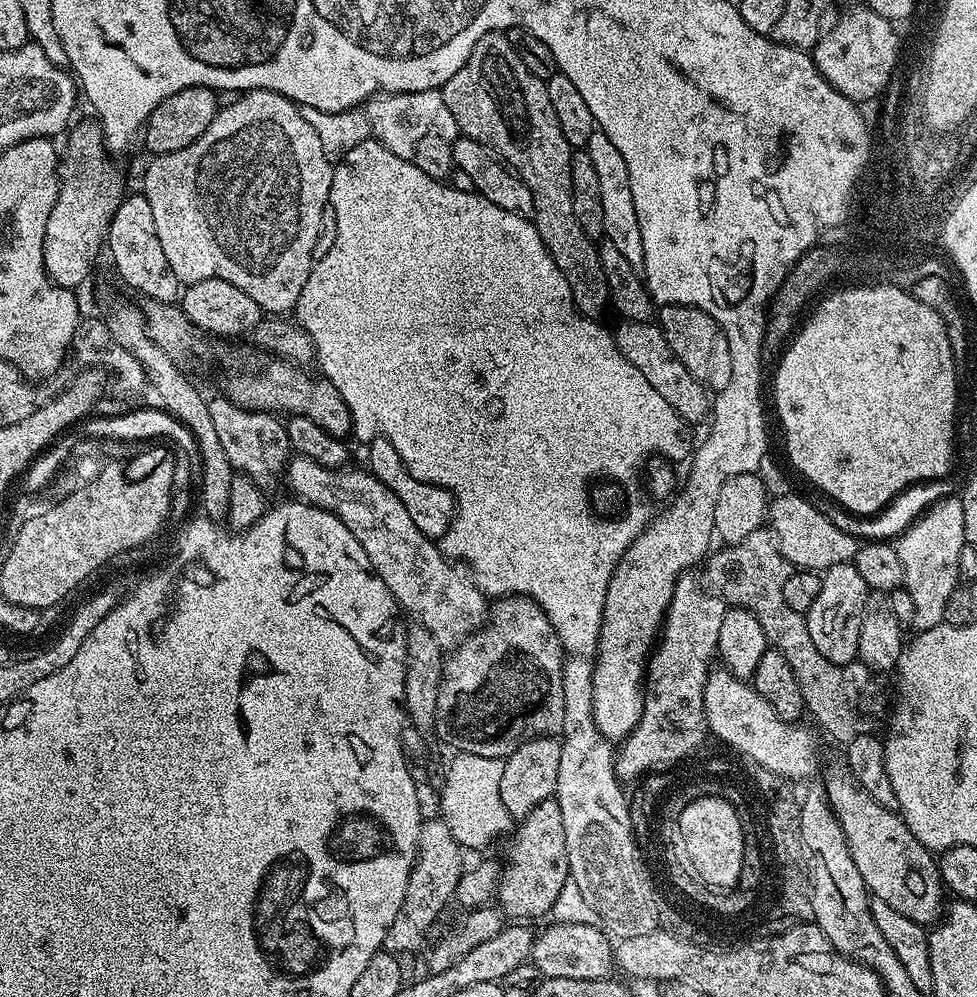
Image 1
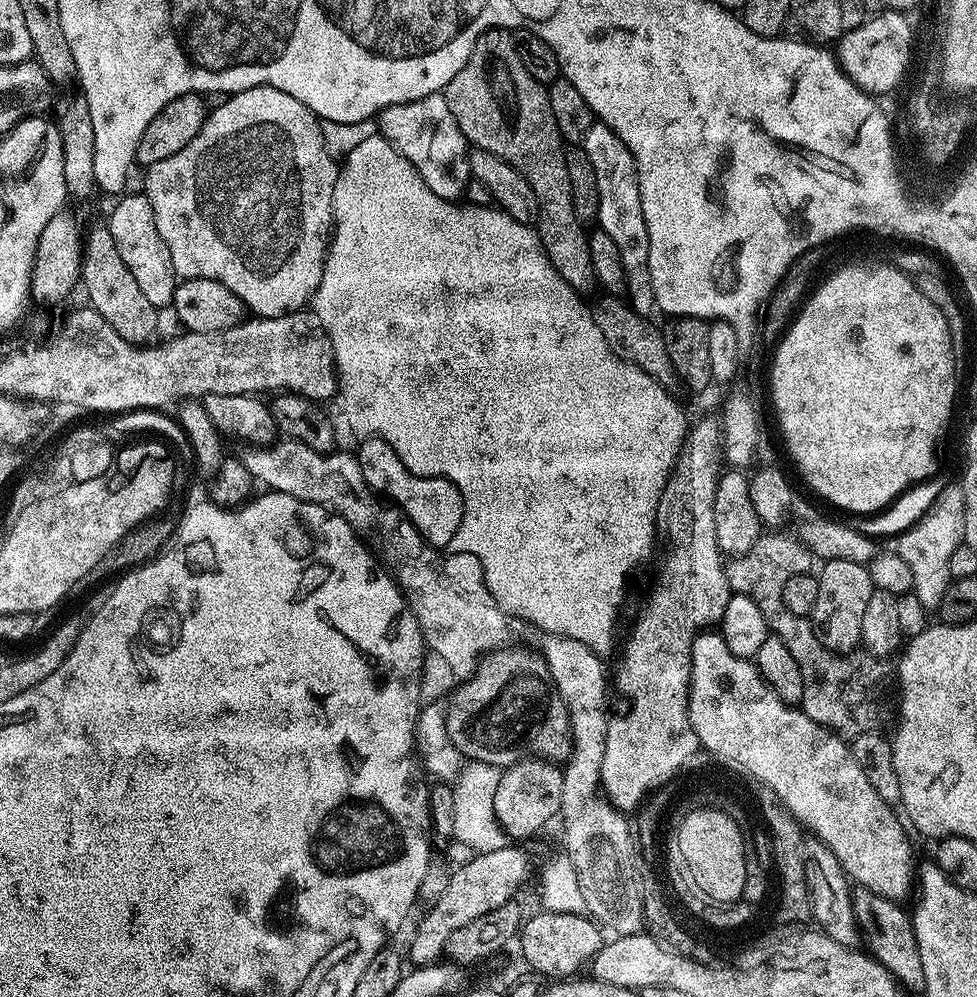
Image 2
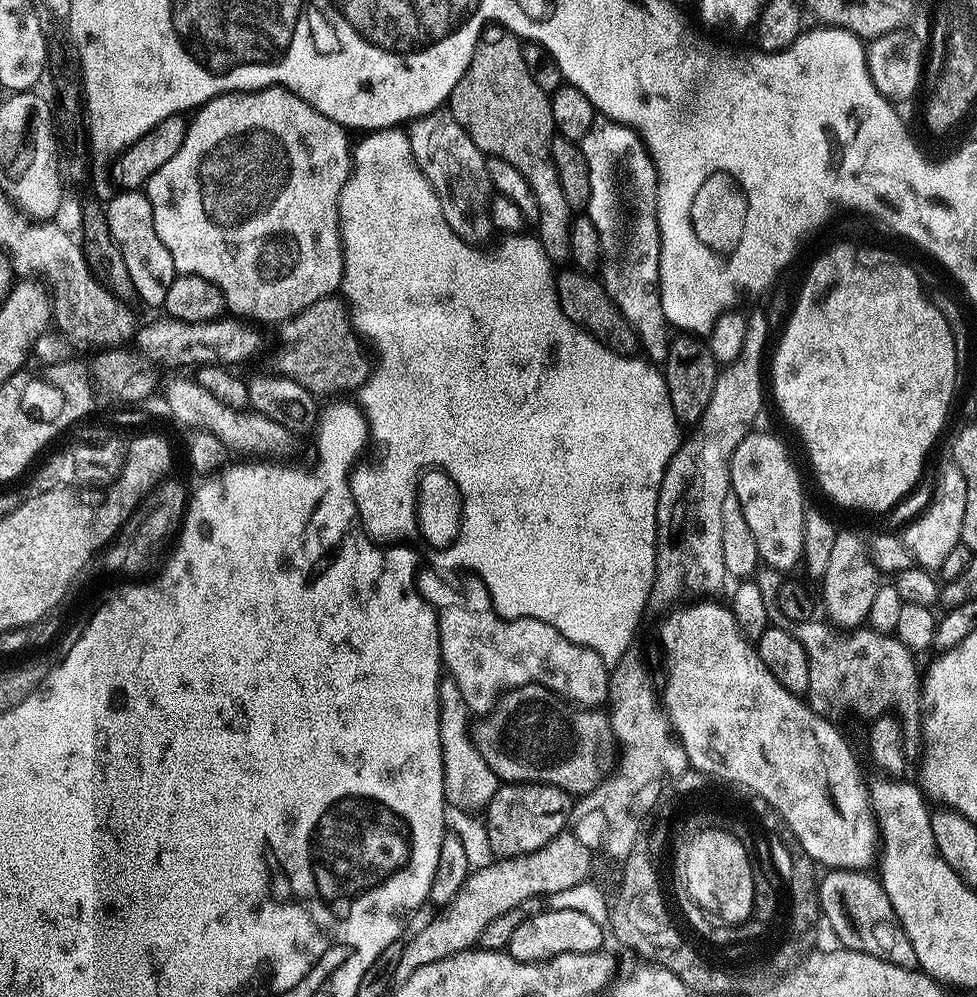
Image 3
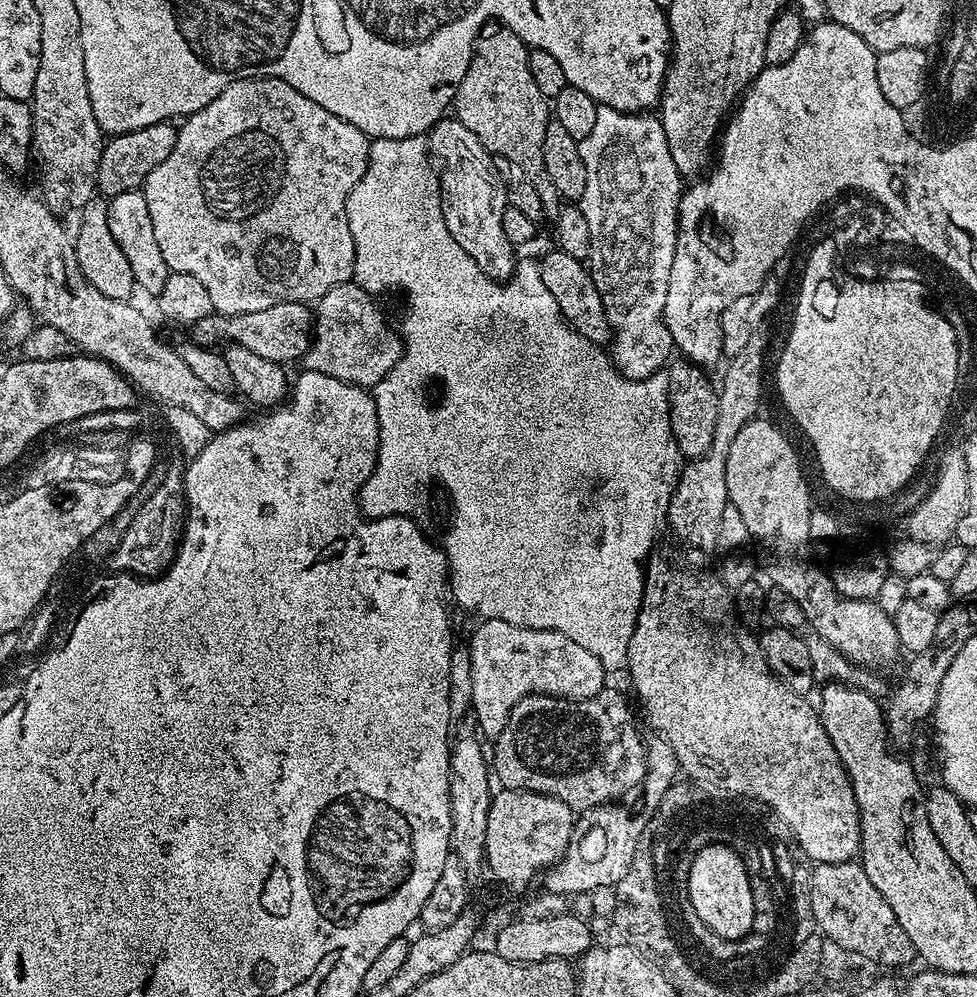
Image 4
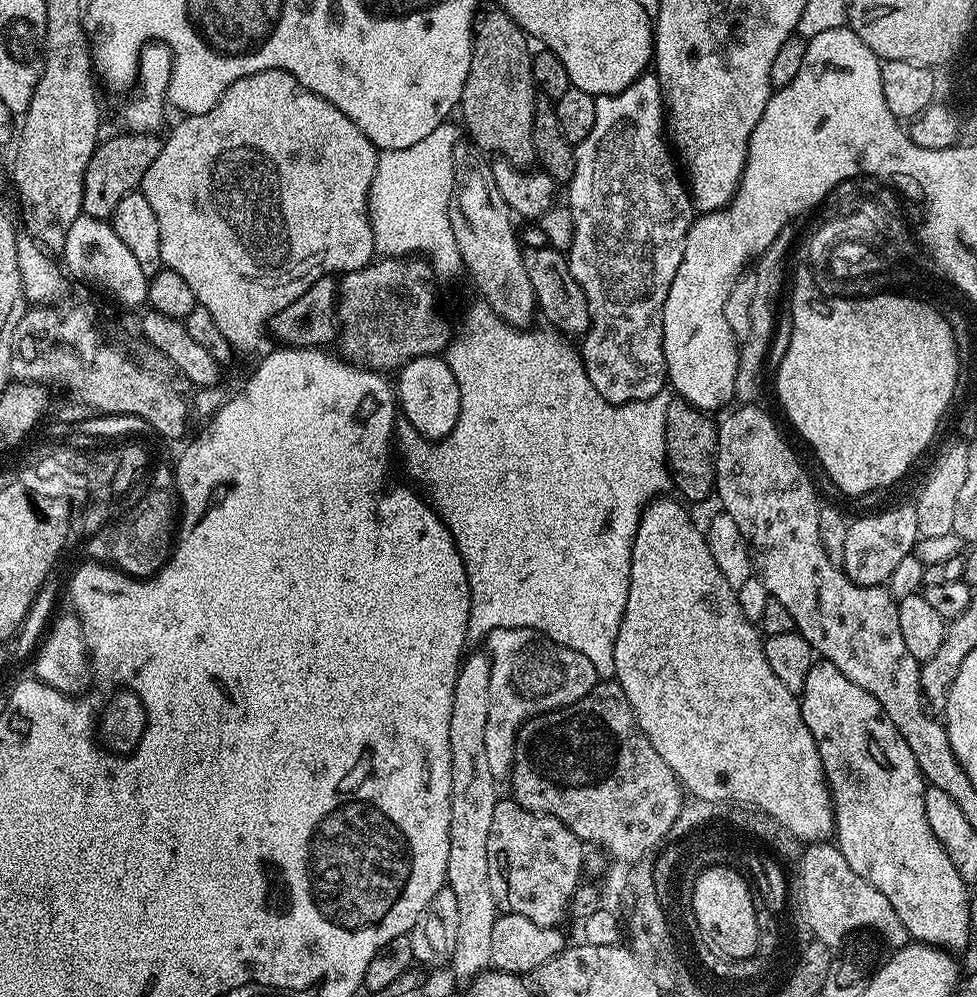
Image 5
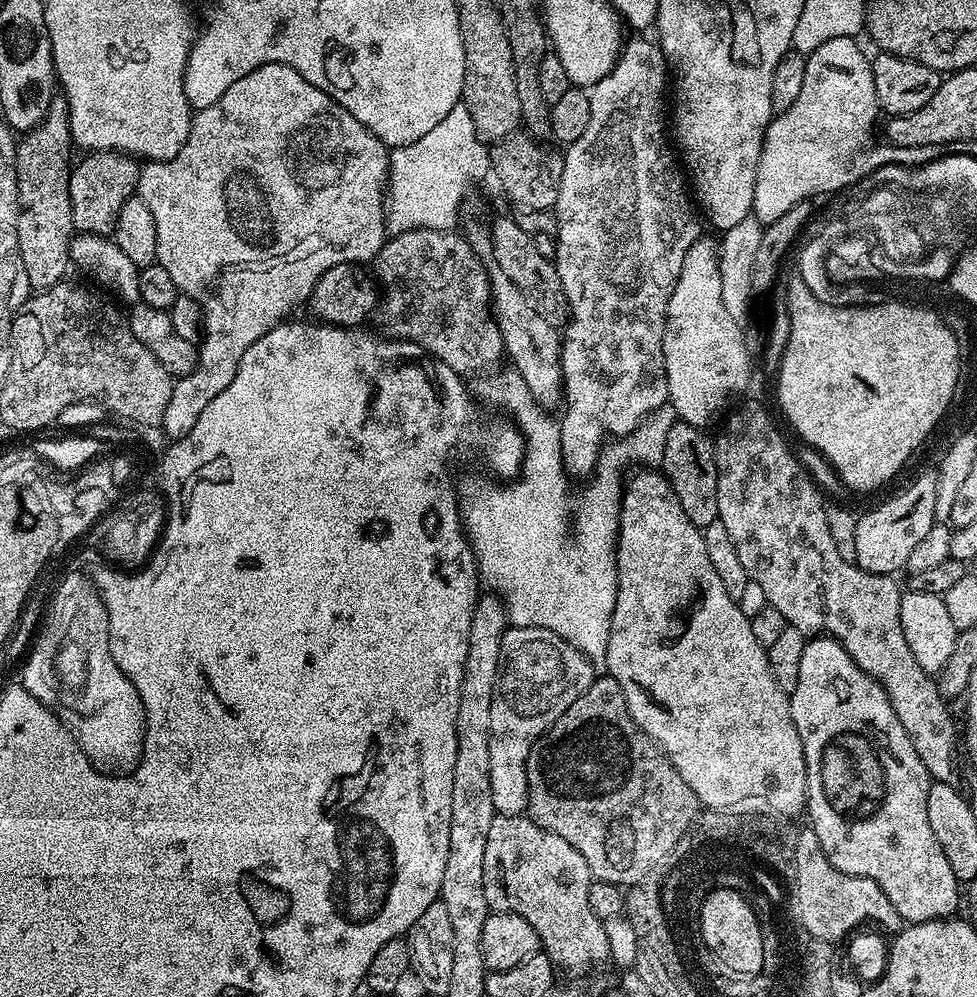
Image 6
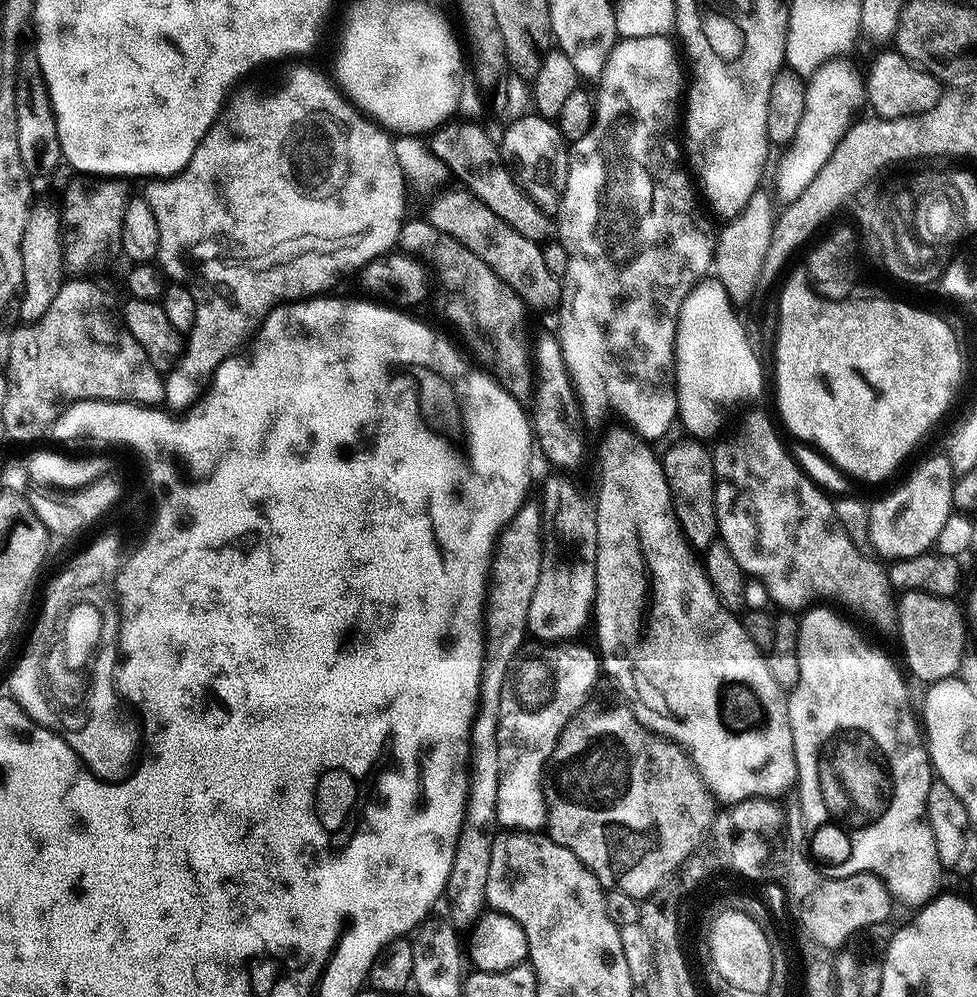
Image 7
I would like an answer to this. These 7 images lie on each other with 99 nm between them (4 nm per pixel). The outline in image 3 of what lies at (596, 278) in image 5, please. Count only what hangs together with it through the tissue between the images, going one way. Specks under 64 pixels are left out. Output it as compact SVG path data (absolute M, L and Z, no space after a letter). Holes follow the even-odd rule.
M607 118L597 119L586 138L578 143L582 154L586 154L586 166L590 166L590 202L586 214L594 226L598 226L598 238L602 242L604 290L636 331L642 348L649 352L647 355L653 361L663 362L668 356L670 325L660 305L660 231L656 217L656 168L652 165L652 156L635 130Z

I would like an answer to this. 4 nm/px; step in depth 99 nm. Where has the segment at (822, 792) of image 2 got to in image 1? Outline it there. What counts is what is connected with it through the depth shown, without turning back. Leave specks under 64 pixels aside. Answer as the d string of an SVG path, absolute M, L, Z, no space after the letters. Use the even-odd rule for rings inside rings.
M723 666L708 673L704 690L704 723L711 735L713 732L722 743L741 752L745 761L771 772L797 772L800 776L808 776L816 764L817 733L803 728L803 723L782 719L774 706L770 706L770 702L766 702L766 698L762 698L747 679ZM847 771L830 773L826 791L832 813L842 826L850 858L854 858L854 866L858 866L869 893L898 910L898 914L906 914L915 924L935 925L946 907L946 889L940 882L937 857L910 834L899 811L870 798Z

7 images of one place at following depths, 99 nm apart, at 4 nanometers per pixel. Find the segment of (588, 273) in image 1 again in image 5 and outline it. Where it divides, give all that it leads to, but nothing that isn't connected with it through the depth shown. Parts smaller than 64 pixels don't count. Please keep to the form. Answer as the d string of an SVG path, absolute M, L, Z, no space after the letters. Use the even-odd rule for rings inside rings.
M484 6L477 11L476 15L470 21L470 39L472 42L472 61L470 62L470 70L466 74L466 82L464 83L464 89L460 95L460 103L458 105L459 115L464 115L465 125L463 124L463 127L466 129L466 132L466 127L468 127L468 132L472 135L470 137L471 143L479 148L481 152L506 160L510 164L515 164L517 168L527 169L529 166L536 164L536 151L534 150L534 110L536 109L536 101L538 99L536 83L532 77L533 53L531 51L528 52L528 44L530 45L529 37L514 22L514 18L510 18L510 14L504 12L504 9L495 6L489 6L489 8Z

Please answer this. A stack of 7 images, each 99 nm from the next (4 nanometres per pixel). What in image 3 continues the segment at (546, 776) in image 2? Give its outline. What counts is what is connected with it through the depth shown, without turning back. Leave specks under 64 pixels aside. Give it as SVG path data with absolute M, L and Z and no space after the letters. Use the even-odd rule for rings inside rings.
M501 783L486 809L488 844L501 857L537 852L559 832L567 829L573 803L573 797L569 793L549 784Z

